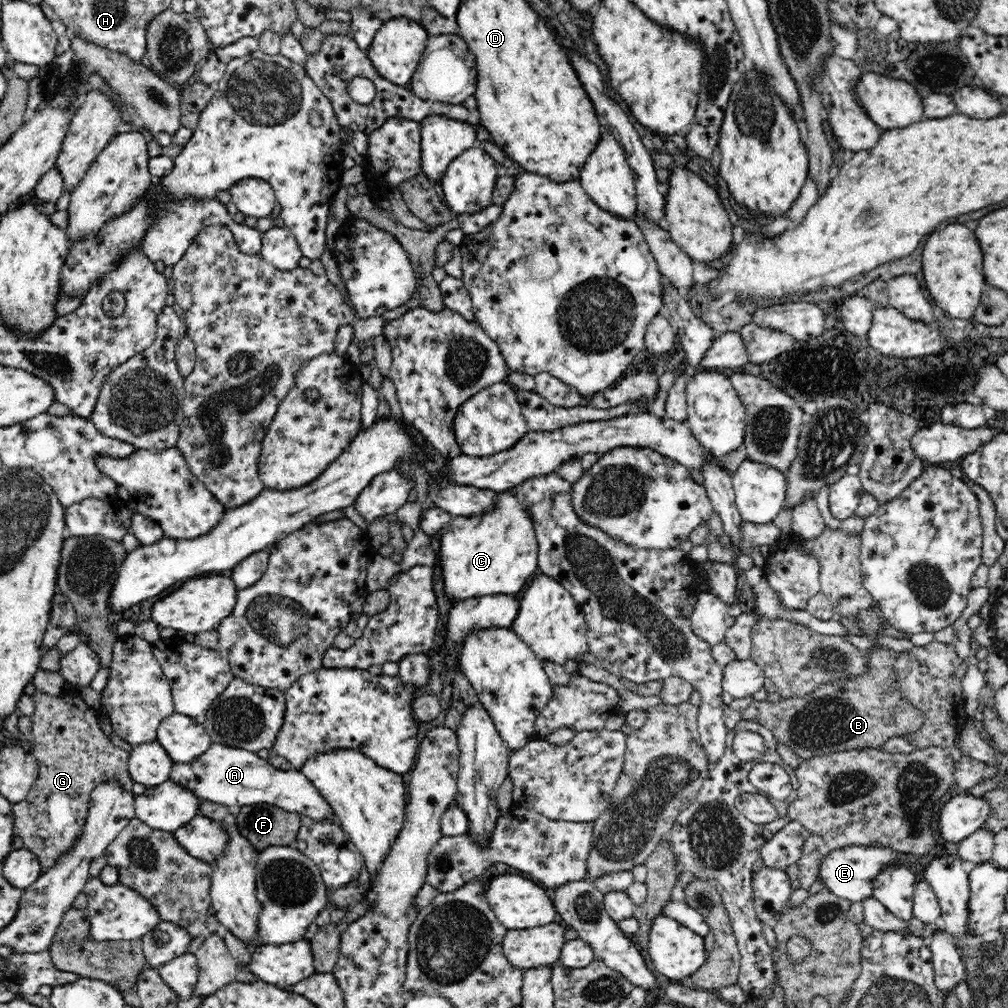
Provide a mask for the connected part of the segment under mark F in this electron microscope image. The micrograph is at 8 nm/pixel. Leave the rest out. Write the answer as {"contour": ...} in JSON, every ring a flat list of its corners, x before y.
{"contour":[[266,803,235,809,232,821,240,835,258,851,274,845,289,846,302,826,299,813]]}

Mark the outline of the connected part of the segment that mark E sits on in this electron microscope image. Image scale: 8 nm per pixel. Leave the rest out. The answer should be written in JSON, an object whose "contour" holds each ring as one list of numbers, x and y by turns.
{"contour":[[850,846,830,852,822,859,819,878,832,894,852,902,862,902,873,896,874,879,886,869,894,865,916,866,923,862,920,856,898,853,890,847]]}

